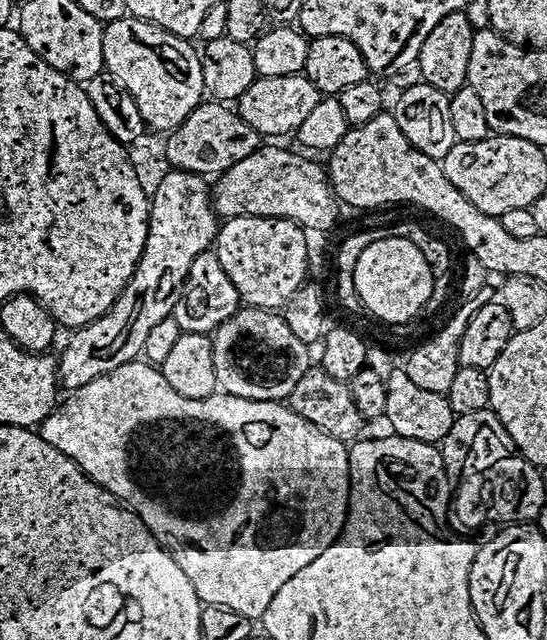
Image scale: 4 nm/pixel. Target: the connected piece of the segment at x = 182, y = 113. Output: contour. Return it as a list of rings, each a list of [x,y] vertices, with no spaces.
[[[125,16],[107,23],[102,36],[102,56],[104,57],[104,70],[119,84],[122,89],[138,104],[138,112],[142,112],[145,127],[163,132],[171,132],[179,126],[194,108],[200,105],[205,97],[204,81],[202,80],[202,64],[200,54],[192,47],[193,43],[186,38],[179,38],[141,18]]]

